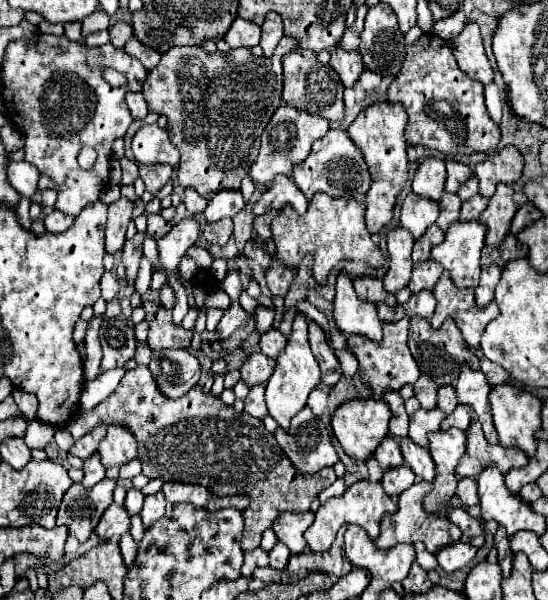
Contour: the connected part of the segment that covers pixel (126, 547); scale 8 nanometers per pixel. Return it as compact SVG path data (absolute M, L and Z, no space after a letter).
M125 535L121 537L119 541L119 547L121 547L121 553L123 553L123 559L125 559L125 565L131 567L131 559L135 559L135 553L137 553L137 545L135 545L135 539L131 535Z

